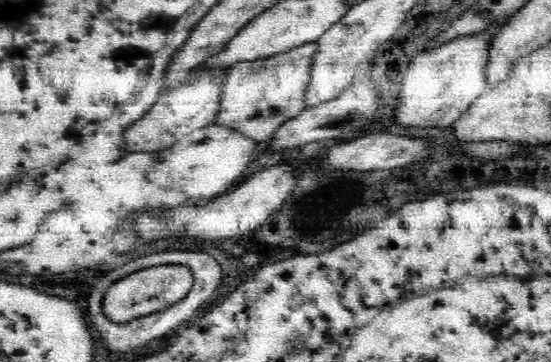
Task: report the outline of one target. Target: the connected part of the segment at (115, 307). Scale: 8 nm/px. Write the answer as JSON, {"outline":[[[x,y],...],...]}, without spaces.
{"outline":[[[154,266],[138,270],[108,288],[103,300],[104,314],[110,322],[126,324],[180,302],[190,292],[192,284],[193,274],[188,266]]]}

